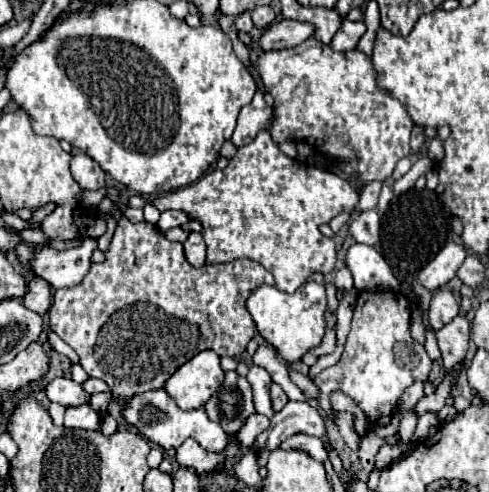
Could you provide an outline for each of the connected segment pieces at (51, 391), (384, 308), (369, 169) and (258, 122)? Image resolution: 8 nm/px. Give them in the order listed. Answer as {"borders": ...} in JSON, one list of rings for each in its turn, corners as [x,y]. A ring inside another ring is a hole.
{"borders":[[[[53,378],[45,386],[45,394],[51,402],[57,402],[65,408],[81,406],[81,404],[89,402],[89,394],[85,394],[85,390],[71,378]]],[[[359,292],[351,330],[345,342],[341,360],[323,370],[313,382],[319,386],[319,406],[329,418],[329,394],[343,390],[359,402],[367,418],[377,422],[381,416],[391,416],[397,410],[397,400],[407,386],[417,378],[427,378],[433,360],[427,356],[423,344],[411,338],[411,308],[399,292]]],[[[309,38],[303,44],[289,50],[271,50],[263,52],[257,62],[257,70],[263,86],[275,100],[273,106],[273,124],[271,138],[279,144],[279,140],[307,140],[317,146],[319,152],[329,156],[337,156],[341,160],[341,168],[345,172],[357,174],[357,192],[371,180],[385,180],[399,158],[409,154],[409,136],[413,128],[413,120],[399,100],[391,98],[387,92],[379,90],[375,70],[371,60],[359,52],[333,52],[327,44]]],[[[249,104],[241,108],[241,114],[237,118],[237,126],[235,132],[231,136],[231,142],[239,148],[249,144],[261,130],[265,130],[269,126],[269,118],[267,118],[267,106],[263,108],[251,108]]]]}

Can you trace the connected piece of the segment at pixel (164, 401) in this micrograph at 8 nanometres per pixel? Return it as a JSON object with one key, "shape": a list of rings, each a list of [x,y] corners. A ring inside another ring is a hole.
{"shape":[[[163,388],[149,390],[145,394],[135,394],[133,398],[129,398],[127,406],[123,408],[123,416],[125,414],[127,414],[127,422],[135,426],[141,436],[145,436],[149,442],[159,444],[165,450],[179,448],[187,438],[195,438],[209,452],[221,452],[229,442],[229,436],[221,430],[221,426],[217,426],[207,418],[205,408],[185,412],[173,402],[173,398],[169,398],[169,394]]]}

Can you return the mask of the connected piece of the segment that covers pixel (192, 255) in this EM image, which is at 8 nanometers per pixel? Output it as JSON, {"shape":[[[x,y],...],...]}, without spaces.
{"shape":[[[191,232],[183,246],[185,246],[187,262],[191,266],[195,266],[195,268],[201,268],[205,264],[205,242],[203,242],[203,236],[197,234],[197,232]]]}

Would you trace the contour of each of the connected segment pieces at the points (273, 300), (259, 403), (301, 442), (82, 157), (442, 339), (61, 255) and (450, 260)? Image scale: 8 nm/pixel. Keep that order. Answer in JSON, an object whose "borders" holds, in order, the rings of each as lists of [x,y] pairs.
{"borders":[[[[307,282],[293,294],[285,294],[275,286],[259,286],[247,300],[247,310],[257,324],[259,334],[277,350],[277,354],[293,364],[303,358],[311,348],[319,346],[325,336],[325,286],[317,282]]],[[[251,366],[249,374],[247,374],[249,384],[253,386],[253,402],[259,414],[271,418],[275,412],[271,408],[271,398],[269,398],[269,386],[271,386],[271,376],[265,368],[261,366]]],[[[293,434],[291,438],[287,438],[281,444],[281,450],[301,450],[305,454],[309,454],[311,458],[315,458],[317,462],[325,462],[327,460],[327,450],[321,438],[313,438],[307,434]]],[[[75,154],[71,160],[71,174],[85,190],[99,190],[105,186],[105,172],[87,154]]],[[[457,316],[457,318],[453,318],[453,322],[445,324],[441,330],[437,330],[435,336],[439,342],[439,350],[443,354],[443,366],[445,366],[445,370],[451,370],[467,354],[469,336],[471,336],[469,322],[465,316]]],[[[93,238],[83,240],[83,244],[77,248],[69,248],[61,252],[49,246],[43,246],[37,252],[37,256],[31,260],[33,272],[49,280],[49,284],[55,290],[77,286],[89,272],[95,246],[97,246],[97,240]]],[[[447,244],[417,276],[417,282],[427,288],[429,292],[435,292],[443,284],[447,284],[459,270],[461,262],[465,260],[467,250],[461,244]]]]}

